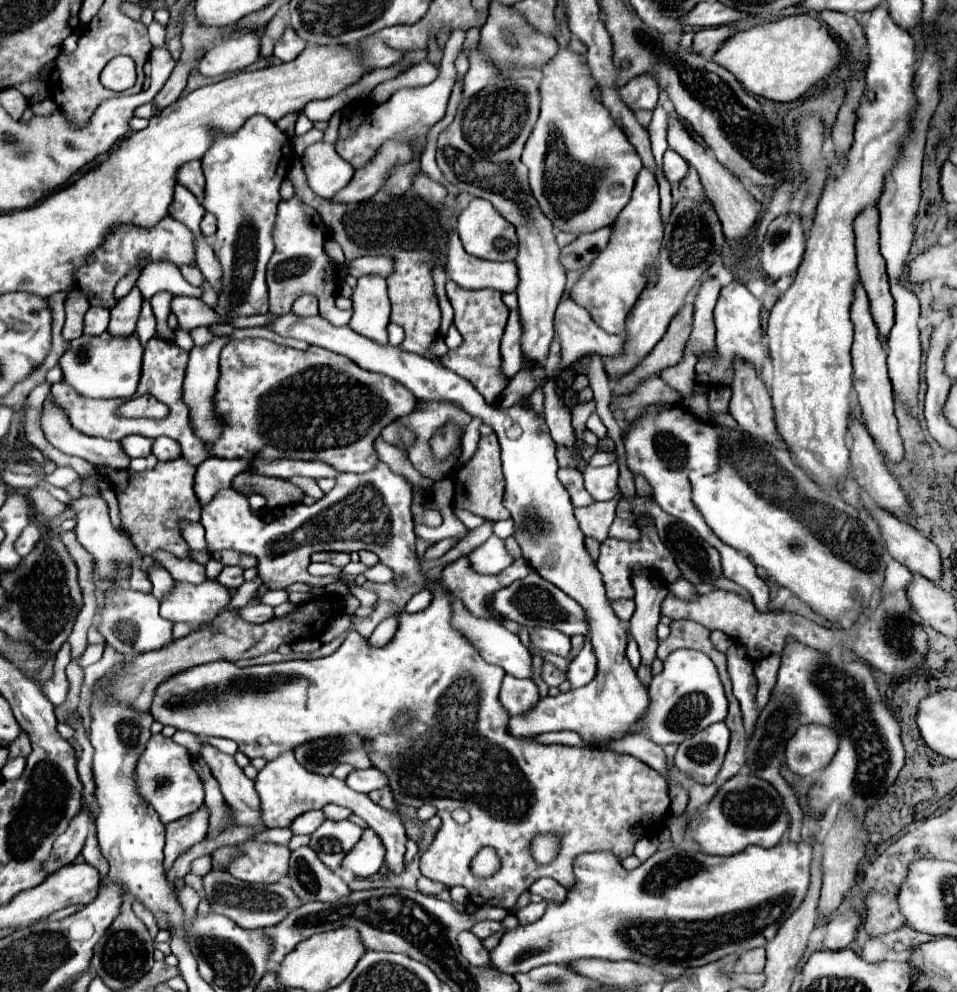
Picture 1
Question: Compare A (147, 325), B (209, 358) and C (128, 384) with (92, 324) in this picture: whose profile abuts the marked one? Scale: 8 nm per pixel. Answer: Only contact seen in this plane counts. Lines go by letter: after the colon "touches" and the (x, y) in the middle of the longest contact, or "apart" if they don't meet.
A: apart
B: apart
C: touches (94, 335)

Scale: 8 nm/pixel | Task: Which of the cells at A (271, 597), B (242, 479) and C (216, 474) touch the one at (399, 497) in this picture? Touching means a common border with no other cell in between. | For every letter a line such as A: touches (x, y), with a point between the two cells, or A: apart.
A: touches (277, 589)
B: touches (282, 506)
C: touches (215, 494)

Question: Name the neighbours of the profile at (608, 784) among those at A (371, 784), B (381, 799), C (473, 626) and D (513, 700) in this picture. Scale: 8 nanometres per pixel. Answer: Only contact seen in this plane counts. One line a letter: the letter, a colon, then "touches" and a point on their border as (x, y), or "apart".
A: touches (383, 773)
B: touches (393, 795)
C: touches (467, 637)
D: touches (499, 700)

